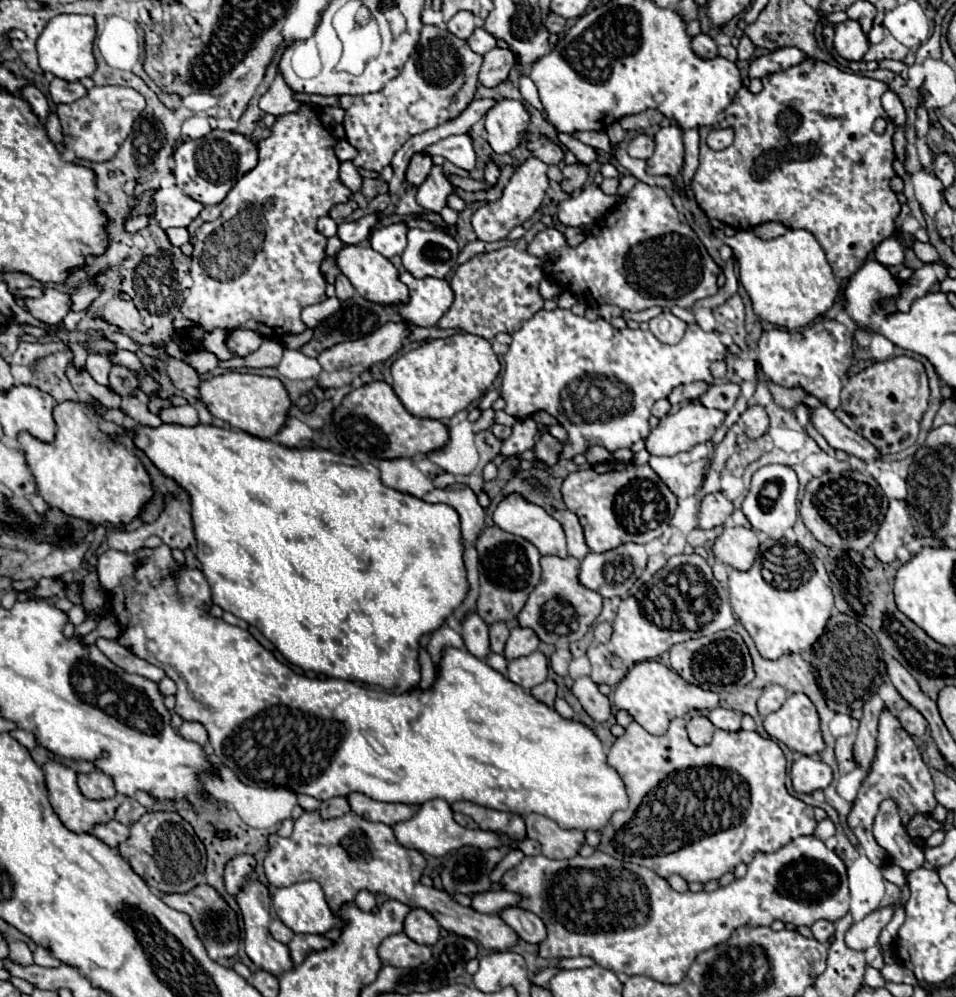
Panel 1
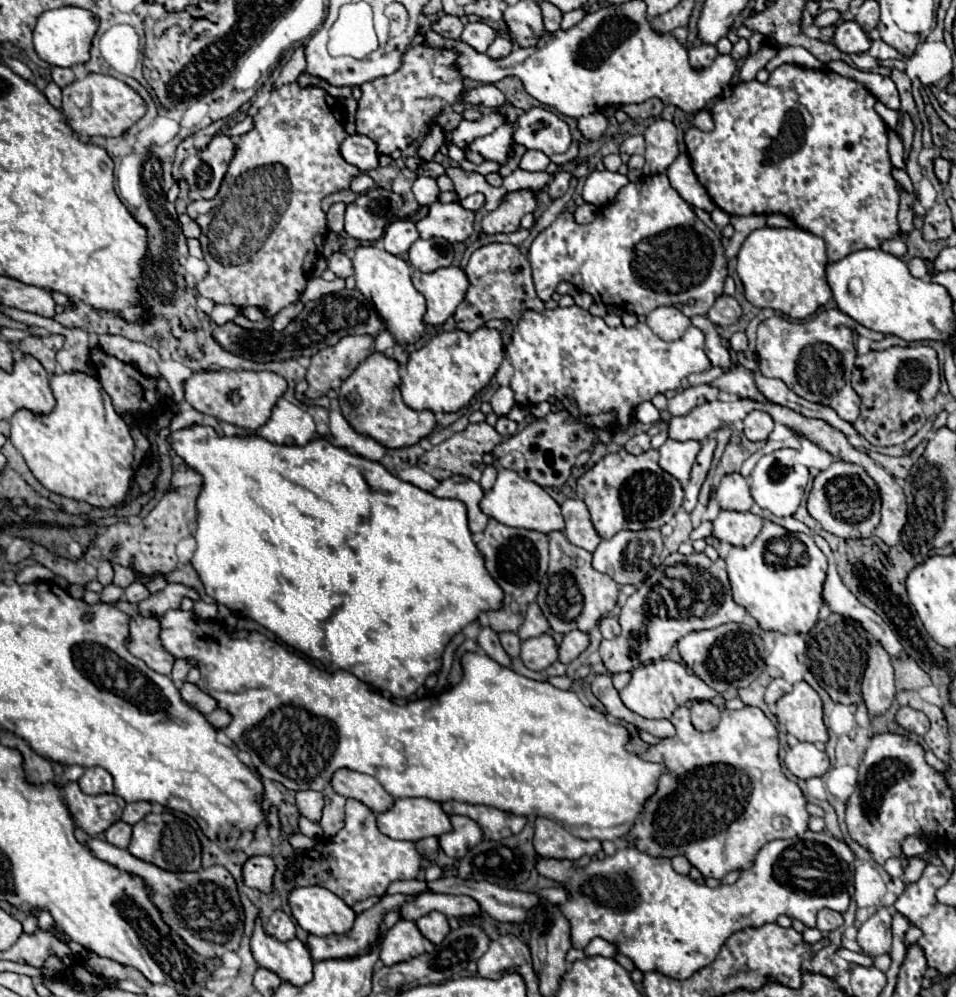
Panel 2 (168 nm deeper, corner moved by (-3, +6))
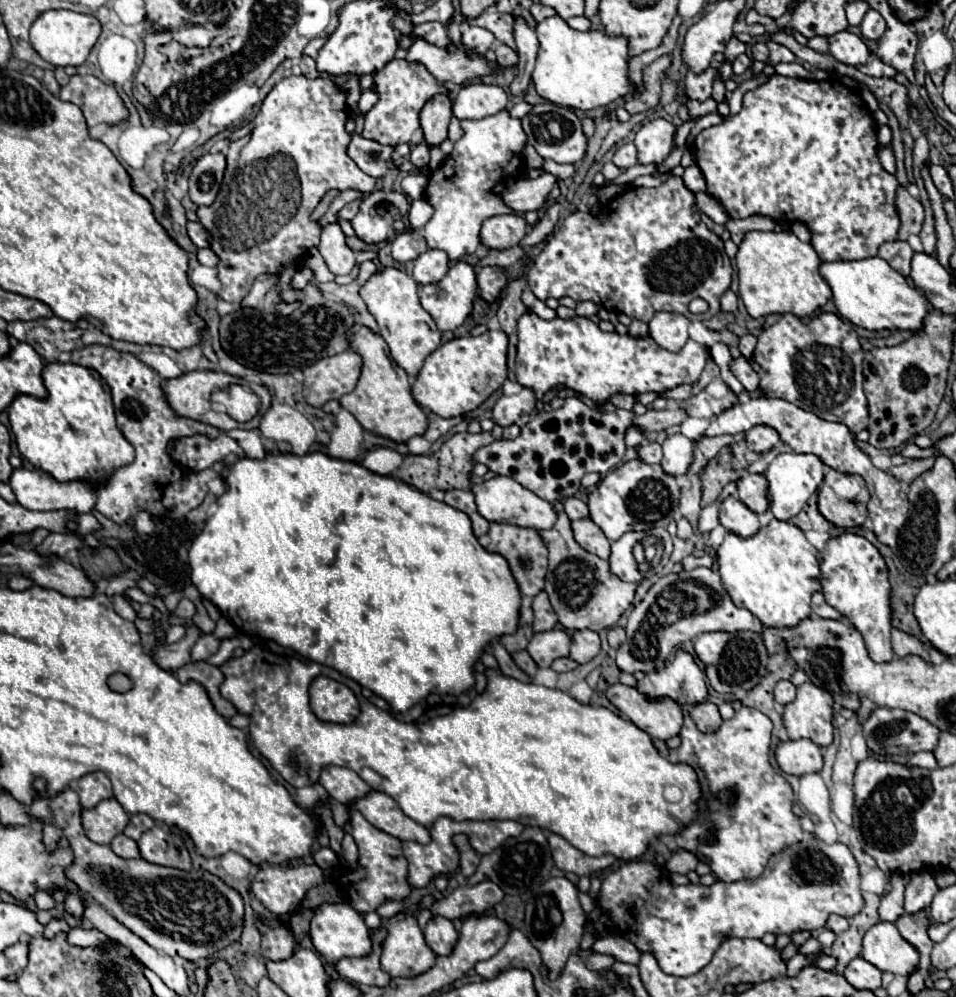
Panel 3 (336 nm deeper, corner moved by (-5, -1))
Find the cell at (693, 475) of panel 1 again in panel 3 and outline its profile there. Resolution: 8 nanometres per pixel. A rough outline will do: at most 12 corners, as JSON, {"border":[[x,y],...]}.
{"border":[[683,433],[663,443],[663,471],[685,475],[695,443]]}

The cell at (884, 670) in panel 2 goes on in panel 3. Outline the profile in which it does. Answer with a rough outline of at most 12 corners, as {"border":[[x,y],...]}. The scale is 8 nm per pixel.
{"border":[[863,537],[829,539],[821,591],[861,631],[869,657],[895,659],[891,585]]}

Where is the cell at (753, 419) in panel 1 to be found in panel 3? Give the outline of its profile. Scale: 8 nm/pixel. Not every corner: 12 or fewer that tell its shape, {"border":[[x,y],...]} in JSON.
{"border":[[765,425],[749,429],[747,447],[765,453],[779,443],[777,431]]}

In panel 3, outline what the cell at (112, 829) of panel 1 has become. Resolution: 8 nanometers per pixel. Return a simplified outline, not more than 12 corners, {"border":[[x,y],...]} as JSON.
{"border":[[117,835],[111,849],[123,857],[139,857],[137,843],[127,835]]}

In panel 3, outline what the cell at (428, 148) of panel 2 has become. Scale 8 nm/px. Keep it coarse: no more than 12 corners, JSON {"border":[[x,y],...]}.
{"border":[[435,95],[421,109],[427,147],[447,139],[451,101]]}

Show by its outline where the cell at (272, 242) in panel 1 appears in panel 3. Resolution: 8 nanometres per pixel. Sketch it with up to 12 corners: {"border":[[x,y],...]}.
{"border":[[329,77],[279,81],[211,207],[219,299],[301,269],[329,189],[371,193]]}

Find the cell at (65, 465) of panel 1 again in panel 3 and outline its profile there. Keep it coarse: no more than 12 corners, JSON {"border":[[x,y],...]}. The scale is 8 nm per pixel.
{"border":[[75,363],[9,407],[19,453],[101,489],[133,463],[111,391]]}

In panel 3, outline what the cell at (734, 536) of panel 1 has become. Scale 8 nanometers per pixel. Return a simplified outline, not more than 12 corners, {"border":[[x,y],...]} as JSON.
{"border":[[737,497],[719,507],[719,523],[743,539],[761,525]]}

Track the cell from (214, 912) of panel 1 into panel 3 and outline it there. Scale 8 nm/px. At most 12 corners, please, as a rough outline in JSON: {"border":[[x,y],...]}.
{"border":[[73,789],[35,799],[65,873],[157,951],[239,941],[243,897],[217,875],[123,859],[81,827]]}

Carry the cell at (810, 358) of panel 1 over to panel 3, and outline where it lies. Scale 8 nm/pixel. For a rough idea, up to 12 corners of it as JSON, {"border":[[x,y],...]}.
{"border":[[783,315],[757,337],[759,395],[859,433],[853,323]]}

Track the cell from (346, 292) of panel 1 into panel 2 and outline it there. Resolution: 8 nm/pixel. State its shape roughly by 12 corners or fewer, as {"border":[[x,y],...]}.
{"border":[[343,252],[329,256],[329,270],[347,278],[353,274],[353,264]]}

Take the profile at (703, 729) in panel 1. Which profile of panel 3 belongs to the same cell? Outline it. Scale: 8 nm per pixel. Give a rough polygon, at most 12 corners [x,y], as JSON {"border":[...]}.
{"border":[[709,701],[695,705],[689,715],[697,729],[713,733],[723,723]]}

